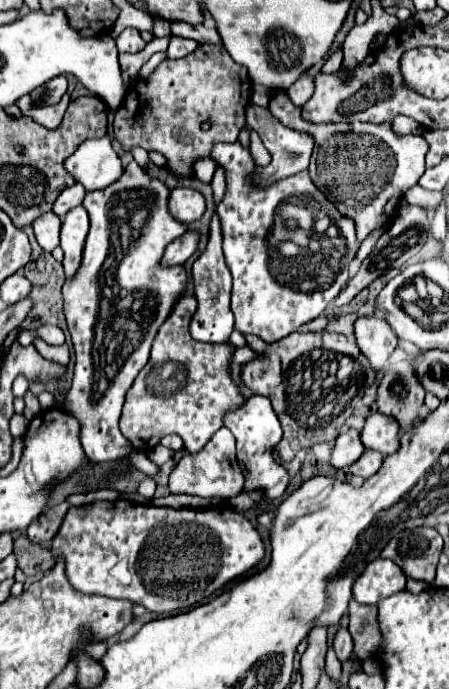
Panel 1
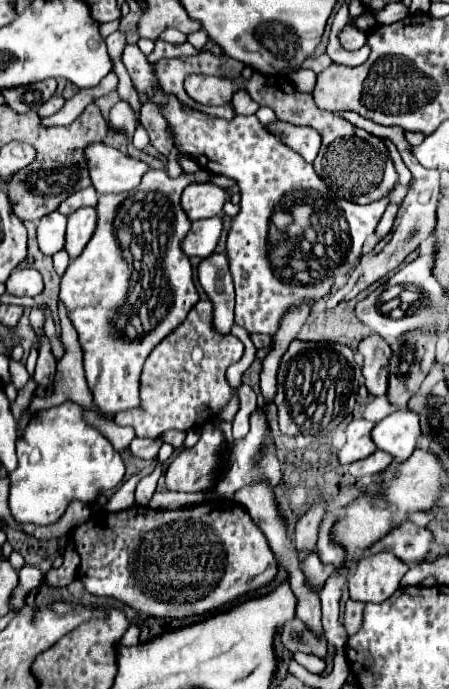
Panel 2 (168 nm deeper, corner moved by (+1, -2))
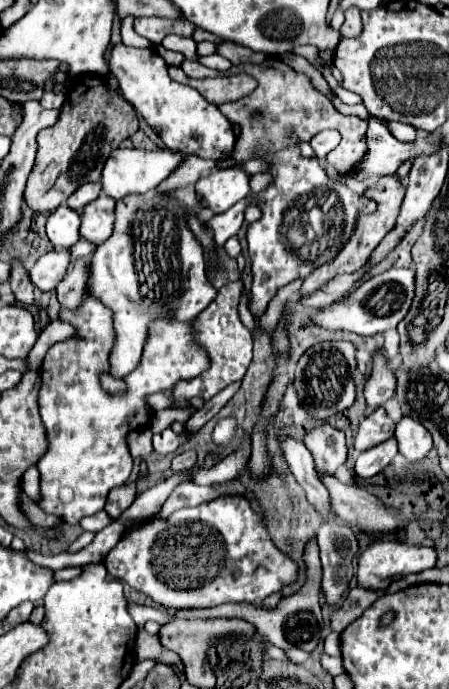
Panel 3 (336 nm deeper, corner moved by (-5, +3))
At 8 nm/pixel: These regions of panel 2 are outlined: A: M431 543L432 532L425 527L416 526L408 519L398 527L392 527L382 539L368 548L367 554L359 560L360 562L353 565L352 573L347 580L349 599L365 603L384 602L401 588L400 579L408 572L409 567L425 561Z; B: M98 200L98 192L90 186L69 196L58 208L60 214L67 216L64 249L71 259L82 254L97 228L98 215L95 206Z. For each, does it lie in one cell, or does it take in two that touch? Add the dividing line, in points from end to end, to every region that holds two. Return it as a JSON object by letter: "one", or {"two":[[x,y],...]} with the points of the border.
{"A":{"two":[[367,553],[379,552],[381,550],[389,551],[409,566]]},"B":{"two":[[94,207],[82,206],[67,217]]}}

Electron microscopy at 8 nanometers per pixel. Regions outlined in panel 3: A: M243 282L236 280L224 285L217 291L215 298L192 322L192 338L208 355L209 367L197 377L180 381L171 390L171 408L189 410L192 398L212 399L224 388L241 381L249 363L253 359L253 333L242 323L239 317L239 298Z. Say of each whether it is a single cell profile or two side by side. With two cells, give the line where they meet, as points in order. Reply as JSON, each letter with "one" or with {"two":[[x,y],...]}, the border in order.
{"A":"one"}

